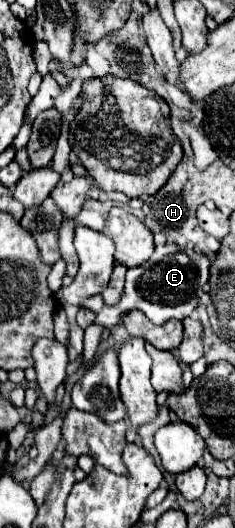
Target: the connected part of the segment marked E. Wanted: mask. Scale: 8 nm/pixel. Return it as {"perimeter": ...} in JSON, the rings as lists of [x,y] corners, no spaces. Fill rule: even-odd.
{"perimeter":[[[159,245],[155,247],[149,261],[127,271],[121,301],[113,307],[105,305],[97,313],[95,325],[103,329],[115,329],[121,323],[123,315],[131,309],[143,311],[155,323],[167,323],[167,319],[183,321],[195,311],[199,297],[207,289],[207,281],[209,281],[209,259],[205,255],[195,253],[191,247],[183,249],[179,245]]]}

